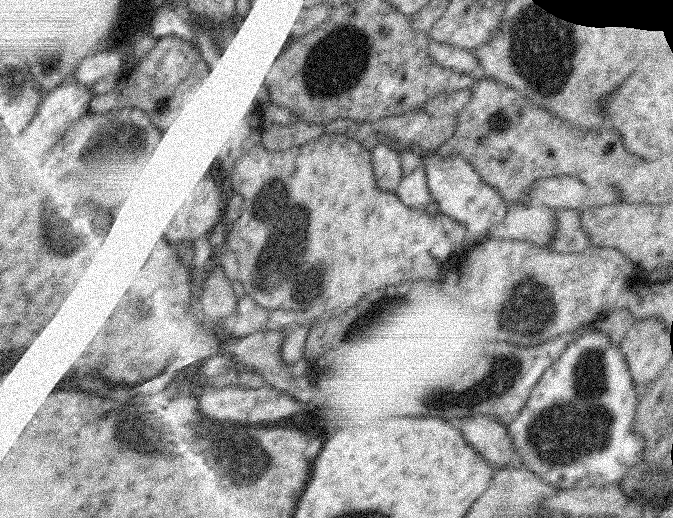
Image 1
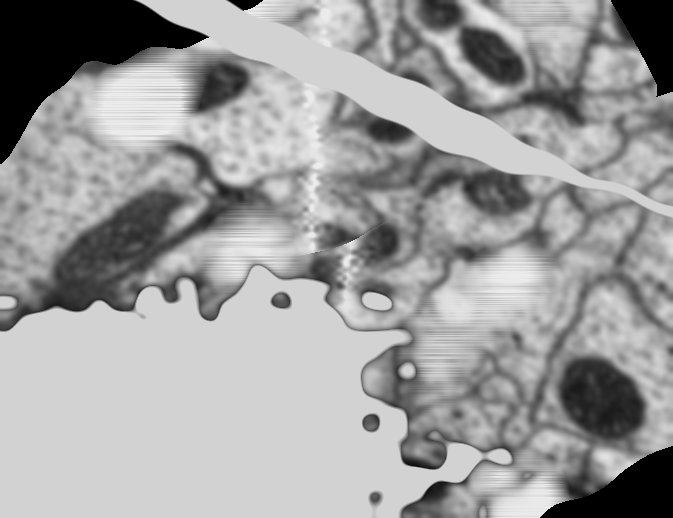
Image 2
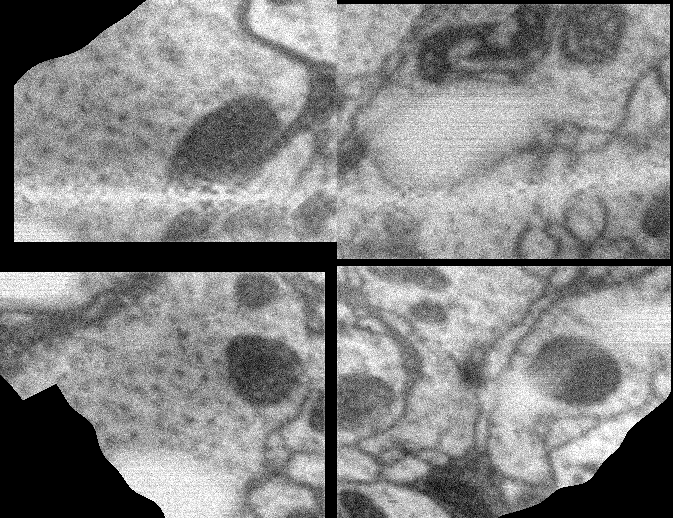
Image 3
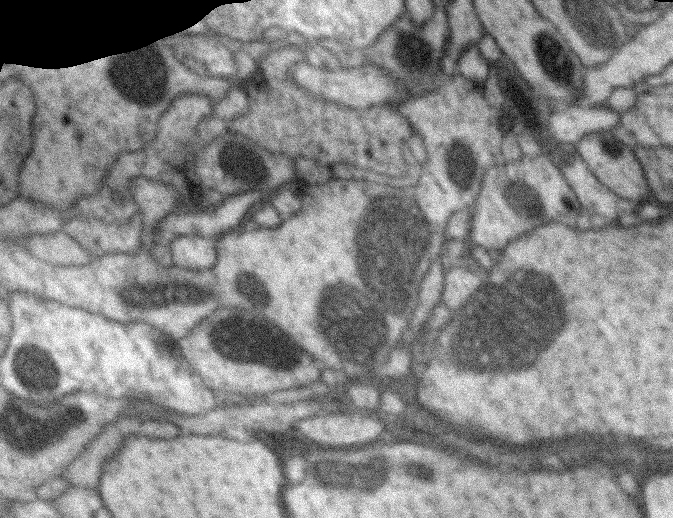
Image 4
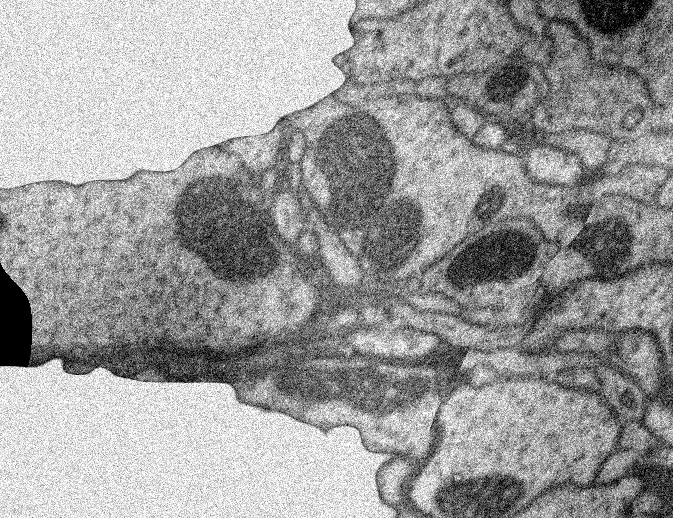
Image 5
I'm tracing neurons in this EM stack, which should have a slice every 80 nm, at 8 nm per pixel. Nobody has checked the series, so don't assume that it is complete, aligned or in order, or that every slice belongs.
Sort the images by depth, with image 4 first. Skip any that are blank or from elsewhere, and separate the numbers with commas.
4, 5, 2, 1, 3

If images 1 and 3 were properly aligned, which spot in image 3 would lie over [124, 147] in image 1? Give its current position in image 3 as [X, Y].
[359, 397]

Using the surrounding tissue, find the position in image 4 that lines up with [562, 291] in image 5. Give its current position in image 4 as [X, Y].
[163, 345]

